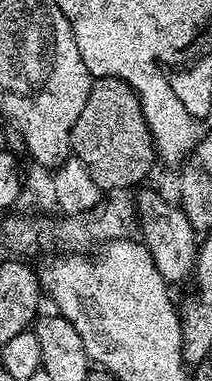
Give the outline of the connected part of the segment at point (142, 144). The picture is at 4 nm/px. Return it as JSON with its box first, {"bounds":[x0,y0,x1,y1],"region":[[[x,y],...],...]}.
{"bounds":[71,77,157,191],"region":[[[96,77],[92,80],[89,99],[85,99],[85,107],[81,107],[81,115],[77,115],[77,123],[73,123],[71,128],[71,151],[74,157],[81,159],[81,163],[85,163],[85,171],[89,171],[93,183],[104,191],[131,191],[127,189],[134,185],[142,186],[151,168],[157,165],[155,141],[147,130],[139,96],[120,77]]]}

